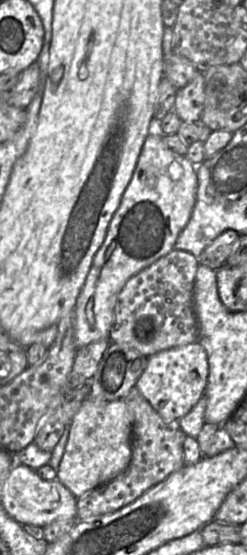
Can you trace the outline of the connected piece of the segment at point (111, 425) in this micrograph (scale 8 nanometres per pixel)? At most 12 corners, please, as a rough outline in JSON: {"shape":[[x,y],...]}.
{"shape":[[88,397],[57,479],[79,499],[126,470],[132,415]]}

